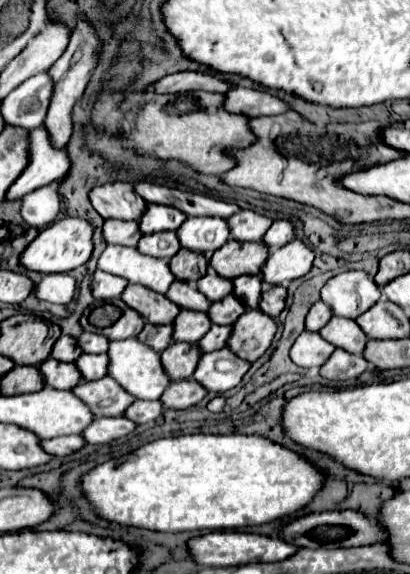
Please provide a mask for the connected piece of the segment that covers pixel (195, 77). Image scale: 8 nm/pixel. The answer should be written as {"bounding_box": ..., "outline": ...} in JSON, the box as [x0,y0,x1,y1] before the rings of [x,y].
{"bounding_box":[148,72,234,94],"outline":[[[178,72],[164,76],[156,84],[148,88],[148,92],[156,94],[172,94],[172,92],[184,92],[184,90],[212,90],[212,92],[230,92],[234,86],[226,80],[220,80],[206,72]]]}

